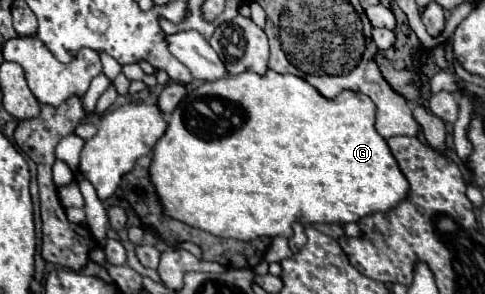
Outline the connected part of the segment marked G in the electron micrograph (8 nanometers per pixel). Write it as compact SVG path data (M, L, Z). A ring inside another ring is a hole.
M247 70L247 72L237 74L237 76L225 76L225 78L219 78L215 82L201 84L199 88L189 92L189 96L173 110L169 124L167 124L167 132L159 138L159 142L153 148L149 178L157 190L157 196L161 198L161 204L165 206L165 214L169 214L169 218L177 218L179 222L185 222L189 226L205 230L213 236L235 238L235 240L255 240L259 236L291 238L291 226L297 220L301 224L357 222L359 218L369 216L373 212L391 210L409 192L407 178L401 174L387 142L375 130L375 104L365 94L359 94L359 92L355 94L351 90L345 90L337 98L327 100L303 78L297 78L293 74L279 74L273 70L267 70L265 76L259 76L251 70Z

